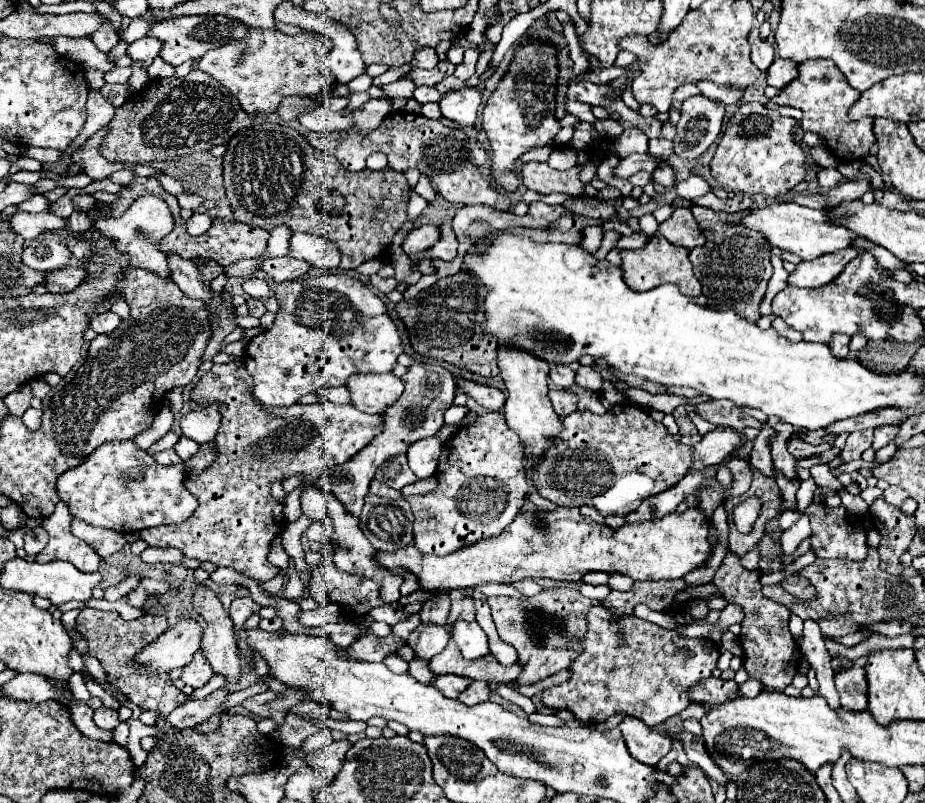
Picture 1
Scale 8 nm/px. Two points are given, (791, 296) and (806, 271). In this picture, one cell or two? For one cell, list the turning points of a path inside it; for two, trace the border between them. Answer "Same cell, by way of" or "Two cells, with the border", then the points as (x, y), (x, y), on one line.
Two cells, with the border (788, 287), (816, 288), (827, 285), (836, 277), (839, 277), (844, 267), (862, 252)

